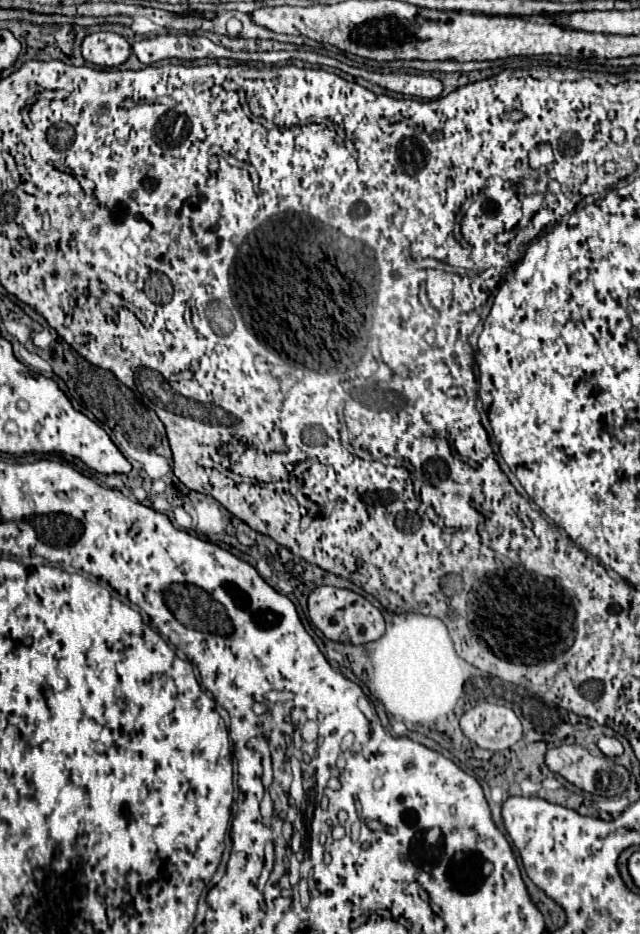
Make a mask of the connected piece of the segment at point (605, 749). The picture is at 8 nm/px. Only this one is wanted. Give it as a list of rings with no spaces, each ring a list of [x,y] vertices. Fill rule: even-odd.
[[[600,737],[598,739],[598,749],[604,753],[604,755],[608,755],[608,757],[616,757],[616,755],[622,755],[622,745],[620,745],[620,741],[618,739],[614,739],[614,737]]]

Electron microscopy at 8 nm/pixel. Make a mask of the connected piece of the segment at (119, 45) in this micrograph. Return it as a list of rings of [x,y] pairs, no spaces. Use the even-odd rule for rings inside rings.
[[[112,31],[92,33],[82,41],[82,57],[98,67],[118,67],[130,55],[130,43]]]

